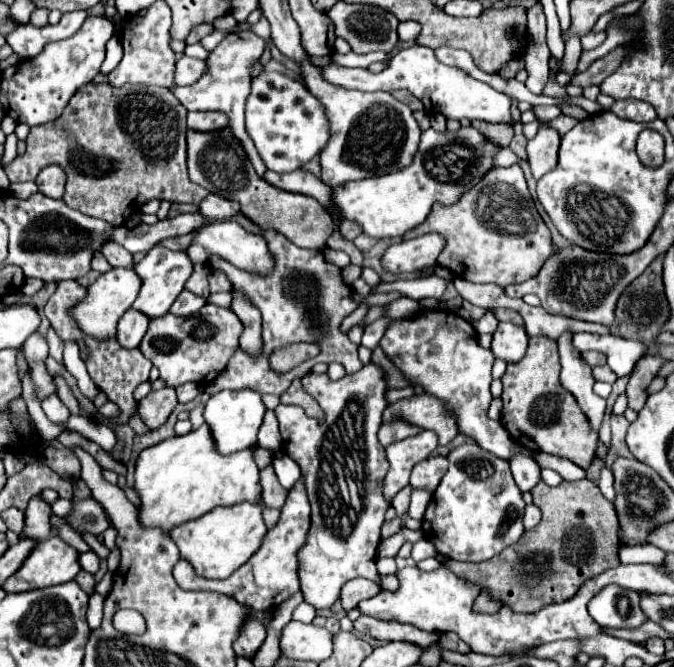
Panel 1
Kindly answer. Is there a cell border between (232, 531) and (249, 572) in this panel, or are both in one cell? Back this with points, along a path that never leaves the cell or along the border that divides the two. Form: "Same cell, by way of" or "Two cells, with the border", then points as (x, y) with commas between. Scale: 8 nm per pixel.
Two cells, with the border (209, 579), (227, 579), (236, 569), (249, 562), (250, 557), (263, 545), (263, 540), (266, 538), (269, 528)

